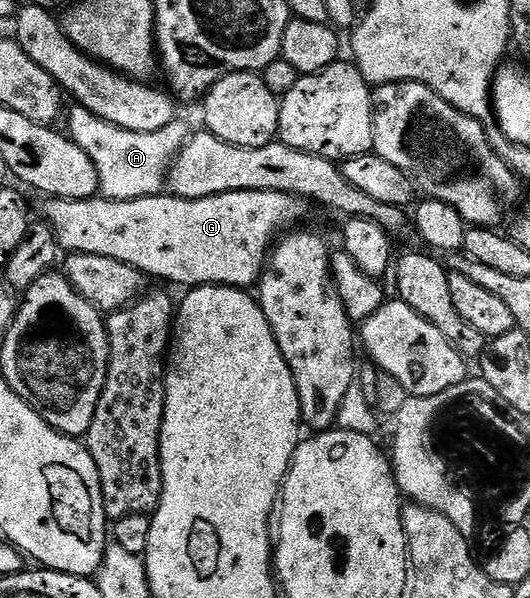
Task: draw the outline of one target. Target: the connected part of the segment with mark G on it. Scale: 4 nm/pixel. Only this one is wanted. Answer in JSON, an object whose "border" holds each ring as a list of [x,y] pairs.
{"border":[[[232,191],[191,201],[173,195],[131,201],[113,201],[95,195],[79,201],[46,199],[43,202],[45,224],[50,226],[54,236],[58,238],[59,246],[67,254],[87,253],[104,255],[107,259],[120,259],[120,263],[138,269],[147,278],[159,277],[174,285],[233,285],[235,289],[246,289],[257,282],[276,238],[287,227],[295,226],[292,224],[300,220],[308,209],[307,202],[302,198],[276,191]]]}

